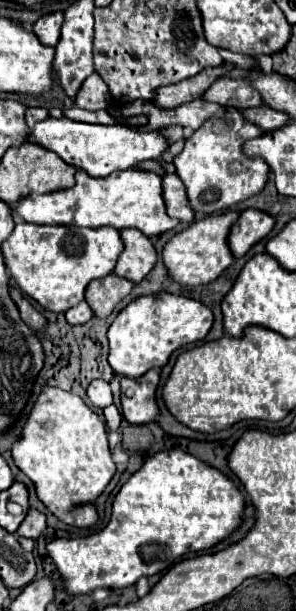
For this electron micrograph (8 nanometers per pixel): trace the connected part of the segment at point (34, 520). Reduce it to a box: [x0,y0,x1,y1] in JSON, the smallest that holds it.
[17,508,45,540]

